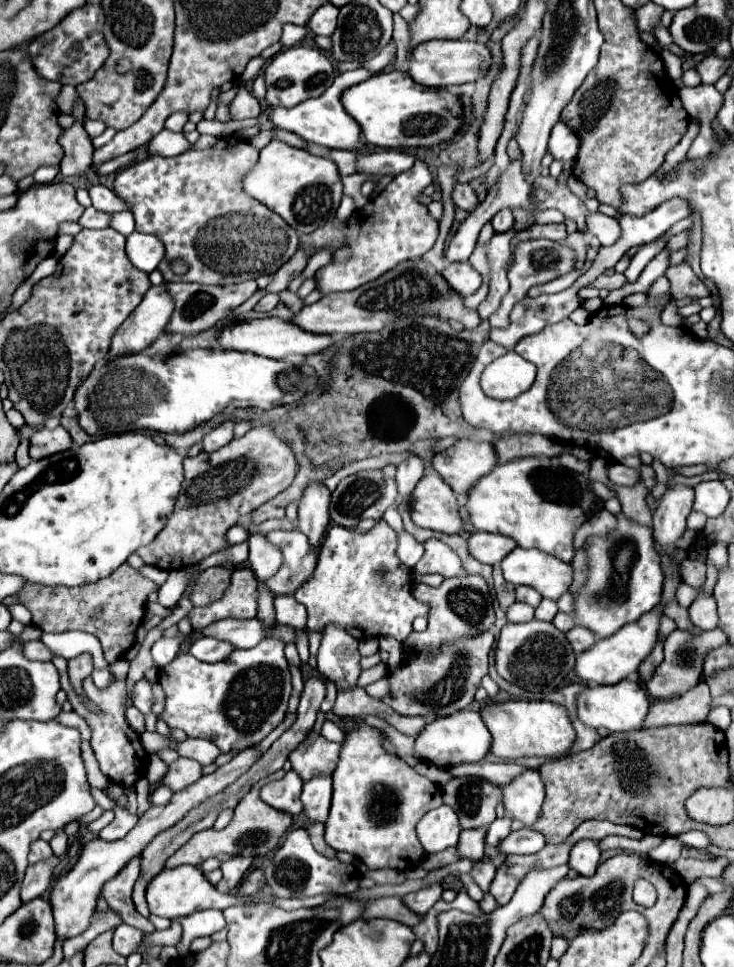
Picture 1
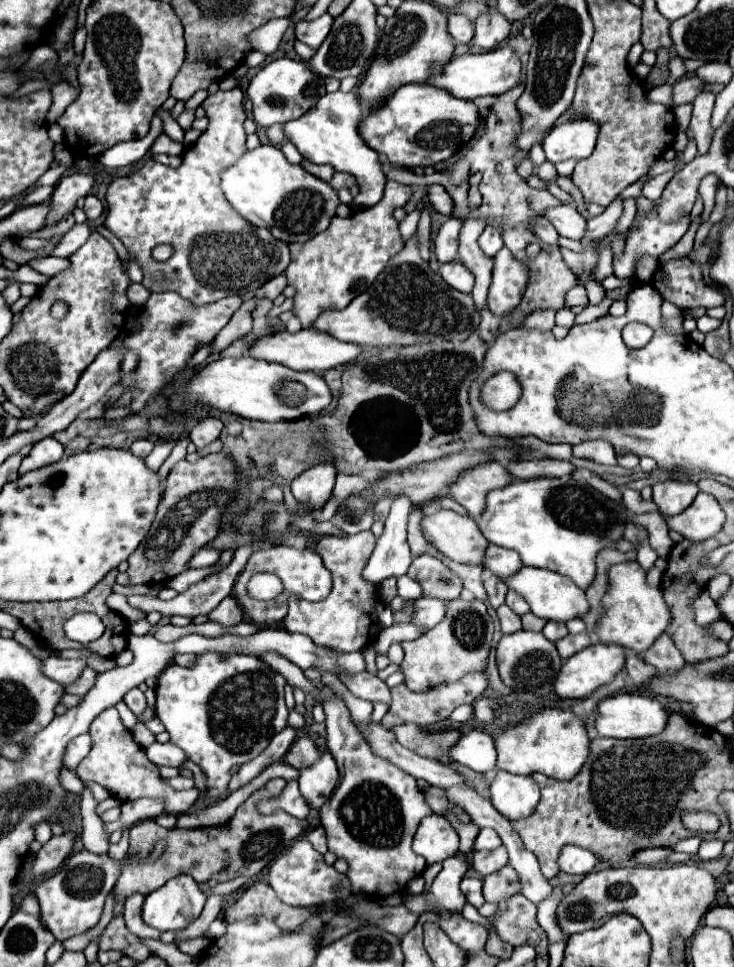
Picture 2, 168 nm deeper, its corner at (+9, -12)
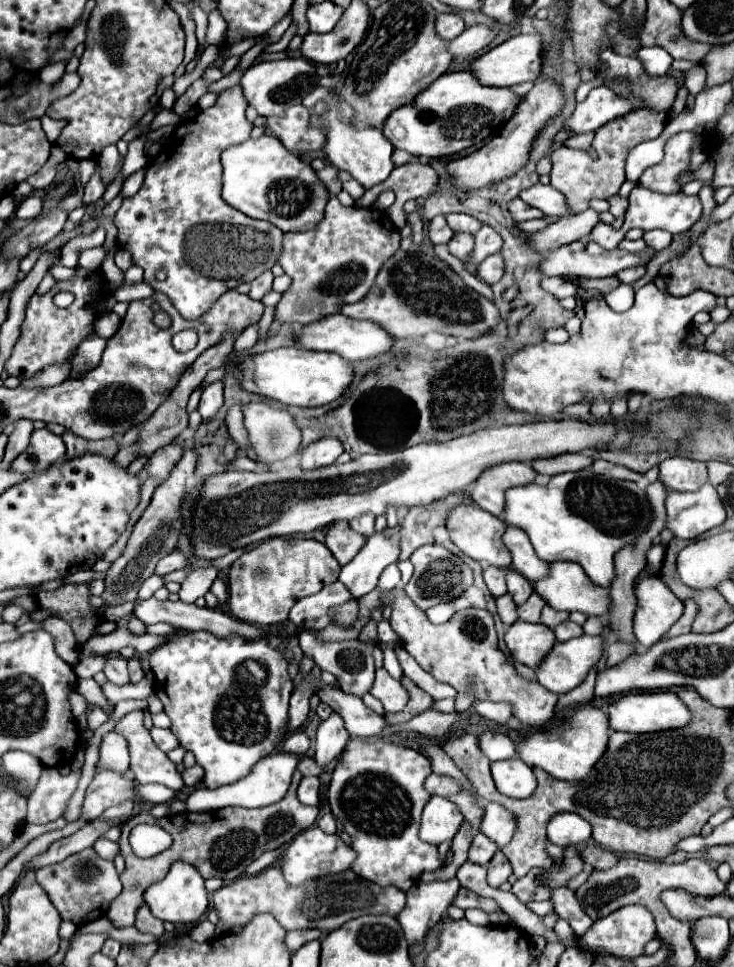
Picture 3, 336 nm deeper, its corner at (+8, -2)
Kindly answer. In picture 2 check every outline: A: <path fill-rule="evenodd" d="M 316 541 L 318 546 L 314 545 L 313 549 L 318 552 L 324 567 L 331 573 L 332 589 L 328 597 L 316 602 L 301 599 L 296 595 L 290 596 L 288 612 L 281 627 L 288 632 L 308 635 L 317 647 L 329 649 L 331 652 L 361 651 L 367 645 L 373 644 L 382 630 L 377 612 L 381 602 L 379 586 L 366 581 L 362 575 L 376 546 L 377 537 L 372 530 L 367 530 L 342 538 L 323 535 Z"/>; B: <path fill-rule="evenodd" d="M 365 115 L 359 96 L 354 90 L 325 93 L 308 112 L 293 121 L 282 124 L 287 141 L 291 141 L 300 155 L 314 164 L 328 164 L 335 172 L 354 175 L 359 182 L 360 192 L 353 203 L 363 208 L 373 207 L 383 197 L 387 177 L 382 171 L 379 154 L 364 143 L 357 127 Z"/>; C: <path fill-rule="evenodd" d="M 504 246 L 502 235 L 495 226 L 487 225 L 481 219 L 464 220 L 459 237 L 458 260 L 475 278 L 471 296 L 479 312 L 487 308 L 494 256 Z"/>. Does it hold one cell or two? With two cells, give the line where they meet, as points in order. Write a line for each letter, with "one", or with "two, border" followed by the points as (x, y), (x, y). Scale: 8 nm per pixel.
A: one
B: one
C: two, border (487, 225), (477, 238), (477, 242), (478, 246), (487, 256), (493, 257)

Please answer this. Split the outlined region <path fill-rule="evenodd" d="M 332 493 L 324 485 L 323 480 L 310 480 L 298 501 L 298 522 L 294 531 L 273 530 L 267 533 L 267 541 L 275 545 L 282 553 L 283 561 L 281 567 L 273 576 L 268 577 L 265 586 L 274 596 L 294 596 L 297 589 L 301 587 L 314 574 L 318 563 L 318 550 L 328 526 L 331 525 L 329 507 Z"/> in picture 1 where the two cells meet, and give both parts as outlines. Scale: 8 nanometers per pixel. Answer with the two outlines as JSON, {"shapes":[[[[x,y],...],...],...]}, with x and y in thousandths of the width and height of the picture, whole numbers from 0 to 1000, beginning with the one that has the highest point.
{"shapes":[[[[422,496],[406,518],[406,540],[403,547],[420,556],[425,566],[439,560],[447,544],[451,543],[448,524],[452,510],[440,496]]],[[[392,546],[384,548],[372,548],[364,551],[364,559],[369,564],[375,564],[384,572],[386,580],[383,586],[372,596],[365,597],[361,606],[373,616],[401,616],[405,609],[410,607],[428,594],[428,589],[433,582],[433,569],[422,564],[420,556],[409,548],[399,546],[401,549],[391,549]]]]}

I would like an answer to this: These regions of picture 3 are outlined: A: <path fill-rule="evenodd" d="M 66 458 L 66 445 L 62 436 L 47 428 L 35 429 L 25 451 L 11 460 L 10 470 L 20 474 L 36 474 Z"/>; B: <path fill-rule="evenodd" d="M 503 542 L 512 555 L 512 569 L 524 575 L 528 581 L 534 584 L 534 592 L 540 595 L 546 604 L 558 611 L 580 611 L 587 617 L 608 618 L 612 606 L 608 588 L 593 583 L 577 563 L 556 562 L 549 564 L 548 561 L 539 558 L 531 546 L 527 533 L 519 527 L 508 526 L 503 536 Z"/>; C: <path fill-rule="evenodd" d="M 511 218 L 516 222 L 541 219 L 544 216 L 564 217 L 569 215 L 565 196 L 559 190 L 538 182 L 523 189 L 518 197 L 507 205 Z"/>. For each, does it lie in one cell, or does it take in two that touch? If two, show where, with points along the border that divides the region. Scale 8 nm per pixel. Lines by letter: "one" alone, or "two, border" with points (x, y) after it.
A: one
B: two, border (550, 564), (548, 574), (533, 583)
C: two, border (518, 197), (529, 205), (534, 206), (544, 215)

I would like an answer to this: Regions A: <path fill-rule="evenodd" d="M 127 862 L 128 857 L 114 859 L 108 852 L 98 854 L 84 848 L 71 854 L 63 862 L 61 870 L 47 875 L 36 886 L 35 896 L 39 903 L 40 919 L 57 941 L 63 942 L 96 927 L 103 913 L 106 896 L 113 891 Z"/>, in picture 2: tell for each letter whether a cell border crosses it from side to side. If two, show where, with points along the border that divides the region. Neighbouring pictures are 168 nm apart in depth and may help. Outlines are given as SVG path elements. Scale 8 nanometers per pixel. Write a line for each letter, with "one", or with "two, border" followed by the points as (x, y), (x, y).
A: one

